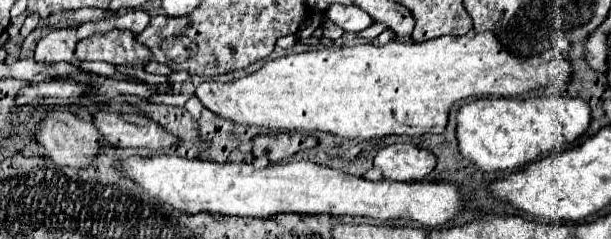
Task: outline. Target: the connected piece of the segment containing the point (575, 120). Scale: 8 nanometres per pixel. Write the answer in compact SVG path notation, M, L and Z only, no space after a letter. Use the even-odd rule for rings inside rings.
M537 96L537 98L481 98L461 106L457 112L457 142L465 158L469 158L477 168L485 172L511 172L531 164L535 158L561 151L565 146L579 138L591 120L591 108L583 98L569 96Z

